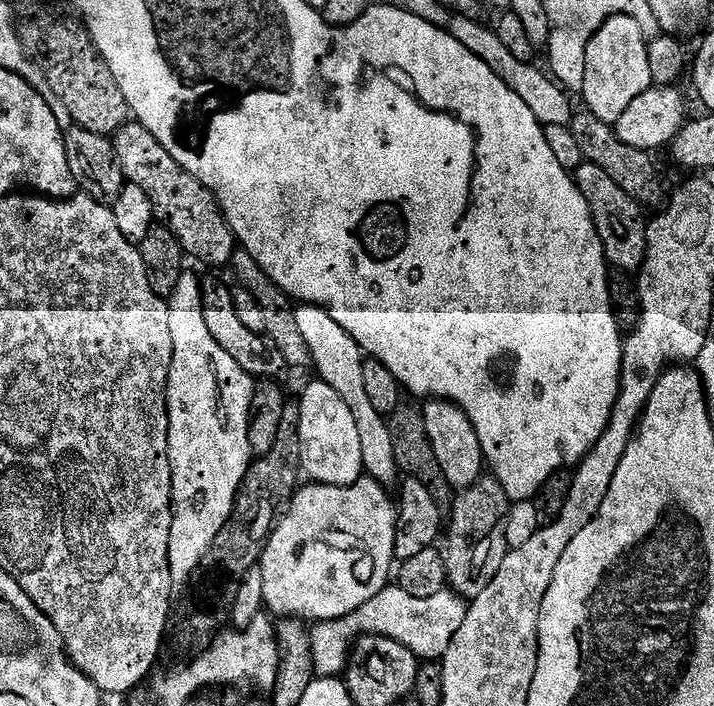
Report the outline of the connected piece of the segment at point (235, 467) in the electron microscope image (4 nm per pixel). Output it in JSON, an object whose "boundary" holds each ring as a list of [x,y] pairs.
{"boundary":[[[185,274],[178,278],[178,286],[174,290],[174,294],[168,300],[168,309],[170,310],[170,334],[174,338],[174,358],[170,362],[170,378],[168,379],[168,453],[170,454],[170,470],[172,471],[172,529],[170,530],[170,550],[168,557],[170,558],[170,574],[172,575],[173,585],[184,586],[195,577],[200,560],[212,551],[212,543],[214,538],[218,538],[218,534],[222,530],[222,526],[226,526],[226,522],[232,516],[232,507],[236,504],[236,495],[240,493],[240,485],[244,482],[244,476],[248,473],[248,466],[252,463],[254,457],[250,450],[250,438],[248,437],[248,415],[250,414],[250,398],[252,397],[252,389],[254,387],[253,377],[246,374],[246,370],[242,370],[242,366],[238,366],[238,362],[234,362],[234,358],[230,358],[230,354],[226,354],[226,350],[222,350],[222,346],[218,346],[218,342],[214,342],[214,337],[210,334],[210,330],[206,326],[206,317],[202,315],[202,290],[200,289],[201,277]]]}

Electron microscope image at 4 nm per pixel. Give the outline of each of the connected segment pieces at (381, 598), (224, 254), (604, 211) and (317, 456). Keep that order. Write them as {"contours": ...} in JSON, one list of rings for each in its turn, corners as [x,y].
{"contours":[[[[398,586],[383,588],[366,606],[358,606],[356,612],[351,612],[349,616],[343,616],[341,620],[325,620],[317,623],[311,629],[312,633],[312,657],[316,663],[316,676],[335,676],[339,677],[348,667],[348,658],[354,647],[354,641],[361,634],[365,636],[389,636],[394,642],[402,642],[424,662],[436,662],[448,652],[450,642],[454,642],[454,634],[462,630],[462,622],[468,613],[468,604],[465,597],[457,596],[451,590],[445,590],[438,594],[433,594],[431,598],[414,598],[414,594],[406,594]]],[[[135,122],[122,125],[116,131],[114,143],[116,157],[124,171],[125,181],[139,186],[146,194],[146,198],[150,198],[153,217],[163,227],[171,230],[174,238],[178,238],[178,242],[183,246],[185,253],[191,259],[193,256],[194,259],[201,260],[204,264],[213,264],[216,268],[222,267],[223,264],[224,267],[231,265],[232,256],[238,250],[238,241],[226,222],[224,212],[221,210],[219,202],[216,201],[215,194],[206,186],[202,186],[202,182],[198,182],[198,178],[194,178],[186,170],[182,170],[182,166],[178,166],[178,162],[174,162],[174,158],[170,158],[170,150],[166,150],[166,146],[162,146],[162,142],[158,142],[158,138],[154,138],[154,134],[150,134],[150,130],[146,130],[146,126]]],[[[587,162],[578,166],[574,174],[578,190],[582,190],[582,198],[586,198],[586,206],[590,206],[590,214],[594,218],[594,226],[598,230],[598,238],[604,247],[604,256],[609,265],[615,271],[625,274],[639,273],[644,264],[648,243],[646,242],[646,230],[648,229],[649,217],[639,201],[630,198],[602,166],[594,166]]],[[[318,378],[313,379],[313,384],[304,388],[304,393],[298,397],[300,405],[300,467],[303,475],[309,481],[330,486],[350,486],[358,482],[365,475],[362,462],[362,441],[358,438],[358,426],[354,423],[354,414],[350,414],[346,402],[338,398],[337,392],[326,386]]]]}

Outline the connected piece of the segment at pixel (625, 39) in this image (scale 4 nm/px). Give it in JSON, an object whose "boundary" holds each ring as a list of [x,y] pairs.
{"boundary":[[[611,16],[586,46],[586,78],[583,107],[602,122],[616,125],[622,113],[647,88],[653,87],[648,57],[648,40],[642,26],[629,16]]]}

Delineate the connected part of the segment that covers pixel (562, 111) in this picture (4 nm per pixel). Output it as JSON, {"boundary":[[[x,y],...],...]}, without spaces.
{"boundary":[[[453,15],[446,25],[446,31],[458,38],[458,42],[462,42],[462,46],[466,46],[470,54],[482,58],[482,62],[486,62],[486,66],[490,66],[490,70],[494,70],[494,74],[498,74],[498,78],[502,78],[502,82],[506,82],[506,86],[510,86],[510,90],[514,90],[514,94],[518,94],[518,98],[522,98],[522,102],[530,106],[530,111],[540,124],[571,125],[574,105],[568,101],[569,93],[543,67],[535,68],[535,63],[514,58],[514,54],[510,54],[510,50],[506,50],[506,46],[502,46],[502,42],[496,37],[495,27],[488,25],[487,28],[480,20]]]}

